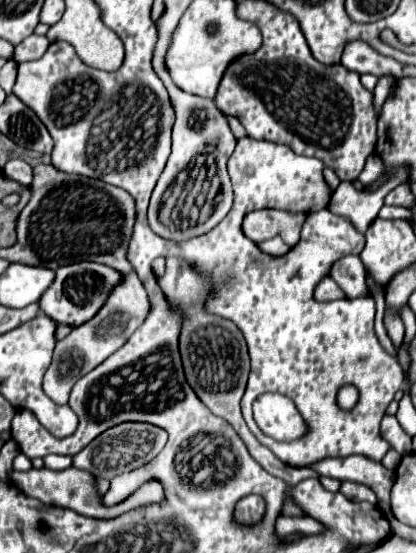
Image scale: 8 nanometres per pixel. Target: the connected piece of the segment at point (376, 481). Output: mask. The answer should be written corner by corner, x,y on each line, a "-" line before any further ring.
346,456
346,458
326,458
322,464
314,464
314,470
318,470
322,476
332,476
338,480
352,480
362,482
370,488
374,488
378,496
378,504
390,508
390,488
394,484
394,472
384,468
380,462
366,458
366,456

